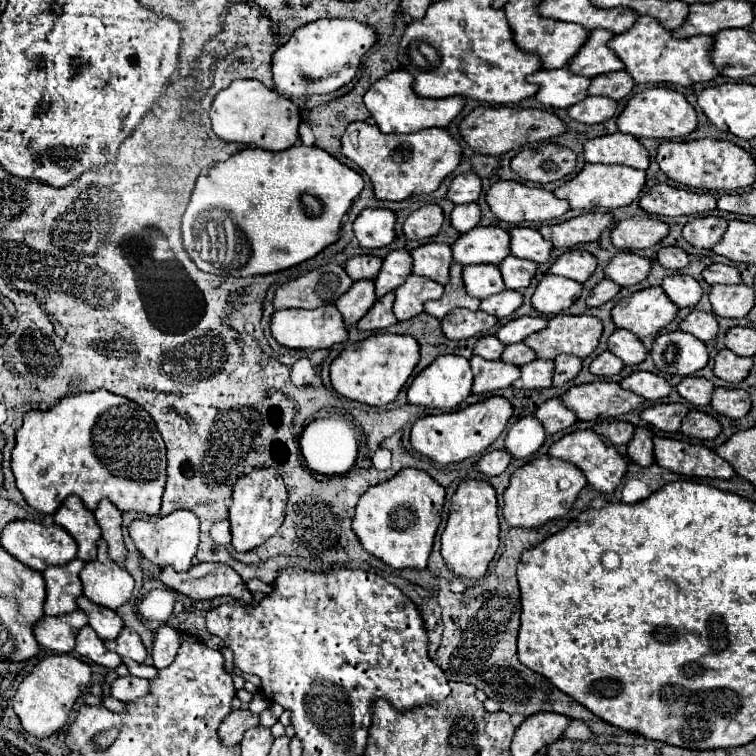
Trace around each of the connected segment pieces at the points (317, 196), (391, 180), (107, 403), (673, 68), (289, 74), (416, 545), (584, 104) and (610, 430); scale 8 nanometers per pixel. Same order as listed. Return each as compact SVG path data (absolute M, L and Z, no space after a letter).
M296 144L282 152L246 148L244 152L230 156L226 162L204 168L198 176L182 218L184 248L202 272L218 276L258 276L292 268L314 258L340 238L342 216L348 212L362 188L364 180L358 172L350 170L316 146L308 148L304 144Z
M354 122L346 128L346 132L342 136L342 154L346 158L350 158L352 162L356 162L370 176L374 194L378 200L406 200L416 194L434 192L442 184L442 180L458 168L460 156L462 156L462 146L444 128L428 128L428 130L422 130L416 134L382 134L376 128L376 124Z
M108 390L80 392L62 398L46 412L30 410L24 414L24 424L16 432L16 446L12 450L12 472L28 506L44 514L54 514L66 496L76 494L90 510L102 498L108 498L122 512L132 510L156 516L166 484L166 446L152 416L136 402Z
M640 16L636 24L610 40L610 48L626 64L626 72L634 78L636 84L658 84L670 82L676 86L690 86L696 82L710 82L718 76L718 70L712 62L712 36L694 36L690 40L678 40L666 30L656 18Z
M352 18L316 20L298 28L290 40L276 50L272 60L274 84L278 92L290 98L328 94L348 84L360 66L362 56L376 44L378 36L374 26Z
M404 468L396 476L378 486L370 486L356 506L352 530L362 546L392 568L426 568L432 552L434 534L440 524L440 508L444 506L446 490L424 470Z
M588 96L586 100L570 106L568 114L570 118L584 124L600 124L610 120L616 114L616 108L618 108L618 102L606 96Z
M598 422L594 426L594 432L606 436L618 450L620 454L626 454L626 446L632 440L634 434L634 424L630 422Z

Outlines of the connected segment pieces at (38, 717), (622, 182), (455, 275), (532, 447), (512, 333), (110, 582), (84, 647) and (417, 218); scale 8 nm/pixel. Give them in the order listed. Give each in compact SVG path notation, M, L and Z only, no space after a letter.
M46 654L38 660L38 664L32 668L32 672L20 682L12 704L14 712L22 722L22 728L36 736L36 738L48 738L56 730L60 730L70 714L76 698L82 696L84 690L88 690L90 684L90 666L70 654Z
M586 164L572 180L564 182L558 190L554 190L554 196L564 198L570 202L576 210L592 210L592 208L606 208L614 210L620 206L628 206L638 198L646 184L646 172L622 166L622 164Z
M452 262L450 266L450 282L444 286L444 294L440 300L436 302L426 302L424 304L424 310L430 314L430 316L436 316L436 318L446 318L446 314L454 308L468 308L468 310L478 310L480 306L480 300L470 296L464 288L464 280L462 280L462 264L458 262Z
M534 414L520 418L506 436L506 450L512 458L530 458L546 440L546 430Z
M520 316L520 318L514 318L510 322L506 322L500 330L498 330L498 340L502 344L516 344L516 342L522 342L524 338L528 338L530 334L536 334L540 330L544 330L548 326L548 320L546 318L540 318L540 316Z
M102 538L98 540L98 558L84 564L80 580L84 596L88 600L112 610L122 606L134 588L134 580L126 568L110 560L108 546Z
M90 626L80 628L80 632L76 636L76 648L74 650L84 660L90 660L90 662L100 664L104 668L116 668L116 666L122 664L120 656L116 652L110 652Z
M428 204L406 218L404 234L410 240L424 240L424 238L436 236L440 232L442 222L444 222L442 208L438 204Z

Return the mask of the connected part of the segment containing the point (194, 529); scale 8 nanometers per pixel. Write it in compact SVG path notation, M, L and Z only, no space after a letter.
M174 510L168 516L152 518L152 520L134 520L128 526L130 538L138 552L150 560L152 564L164 568L174 566L178 572L188 570L192 566L192 558L198 548L198 518L190 510Z

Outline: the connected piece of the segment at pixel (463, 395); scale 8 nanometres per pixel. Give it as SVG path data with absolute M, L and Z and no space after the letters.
M448 354L448 356L438 356L428 368L424 368L414 378L414 382L408 388L408 402L428 408L438 408L438 410L452 410L470 396L470 390L472 390L470 362L462 356Z

